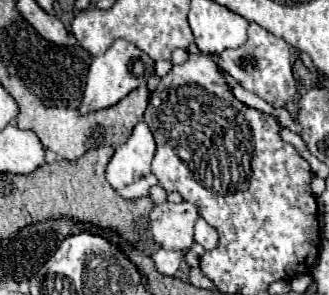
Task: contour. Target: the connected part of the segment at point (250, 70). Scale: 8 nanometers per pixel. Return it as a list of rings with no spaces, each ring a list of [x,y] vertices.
[[[250,23],[248,29],[248,39],[242,47],[238,49],[226,49],[218,55],[218,67],[224,69],[228,75],[232,75],[240,85],[268,103],[276,107],[284,107],[286,101],[290,101],[296,95],[296,81],[292,75],[292,63],[290,63],[290,45],[260,27],[258,23]]]

